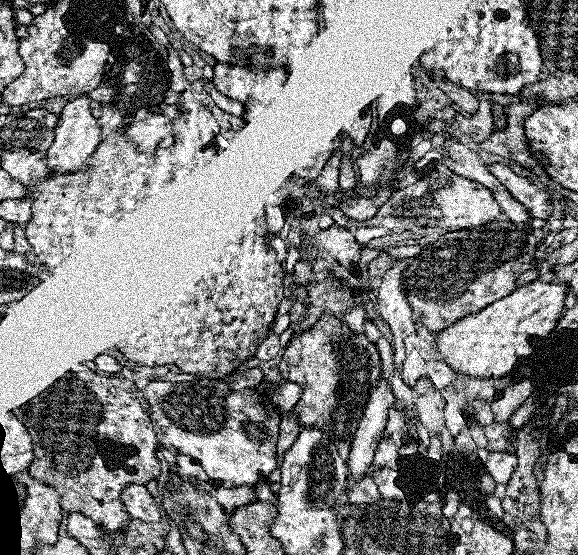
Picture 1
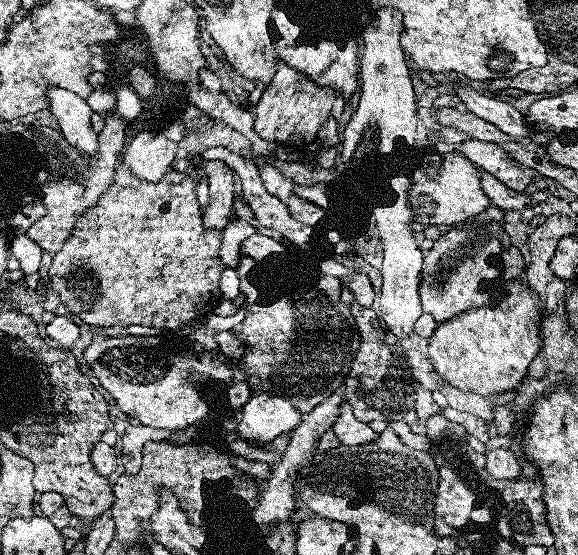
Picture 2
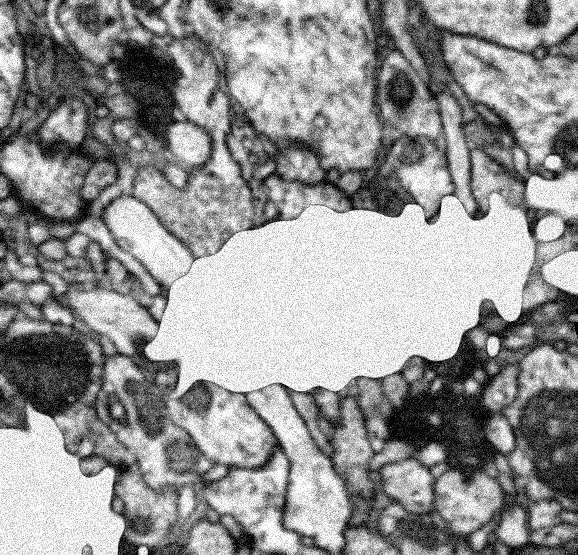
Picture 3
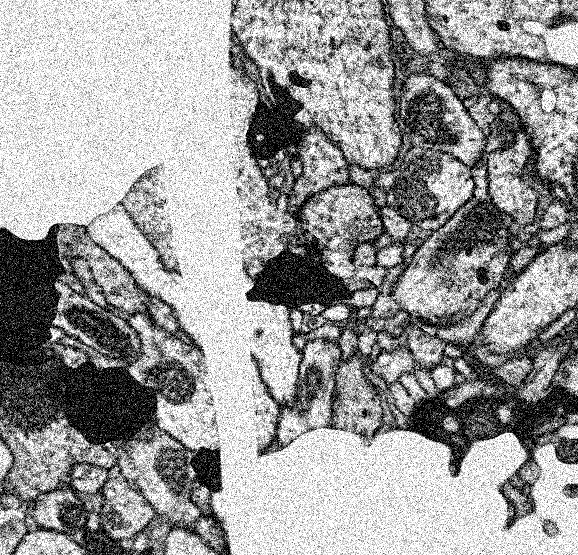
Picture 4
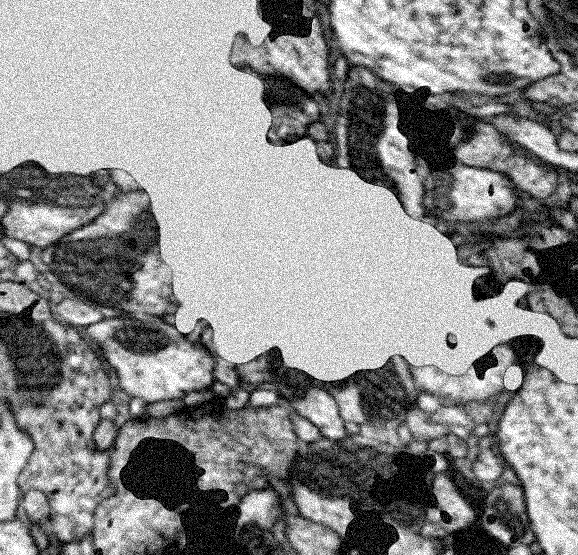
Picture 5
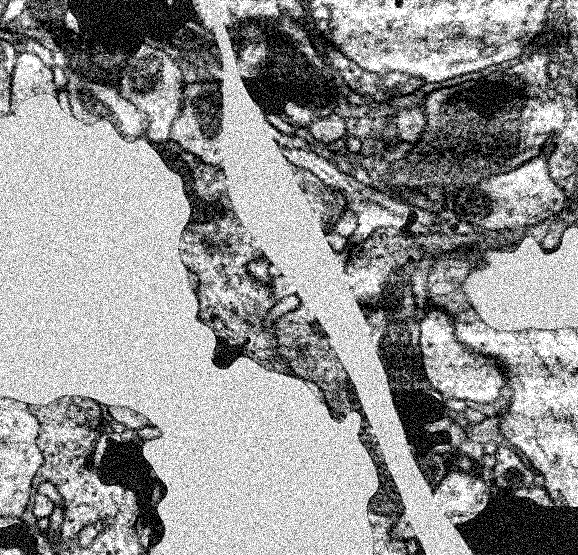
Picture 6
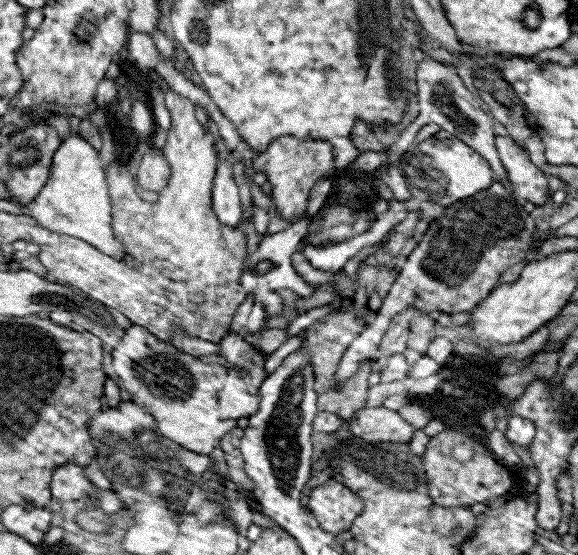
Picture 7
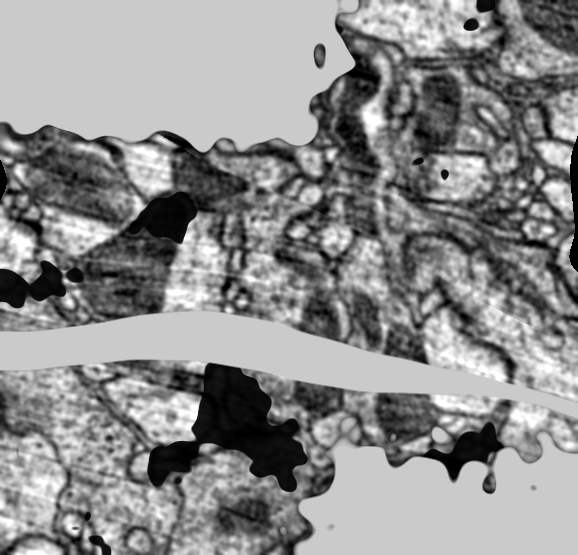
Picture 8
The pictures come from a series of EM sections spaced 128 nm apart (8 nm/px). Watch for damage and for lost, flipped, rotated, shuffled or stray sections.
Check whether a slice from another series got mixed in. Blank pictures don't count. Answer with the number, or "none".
none

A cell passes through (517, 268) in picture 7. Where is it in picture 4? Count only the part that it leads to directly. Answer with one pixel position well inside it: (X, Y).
(461, 334)

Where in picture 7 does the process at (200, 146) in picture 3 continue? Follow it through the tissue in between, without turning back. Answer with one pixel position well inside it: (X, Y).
(155, 172)

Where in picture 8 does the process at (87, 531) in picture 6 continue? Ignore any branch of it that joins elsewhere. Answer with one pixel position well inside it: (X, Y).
(139, 540)

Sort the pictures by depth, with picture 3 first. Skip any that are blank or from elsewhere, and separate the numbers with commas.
3, 4, 7, 1, 2, 5, 8, 6

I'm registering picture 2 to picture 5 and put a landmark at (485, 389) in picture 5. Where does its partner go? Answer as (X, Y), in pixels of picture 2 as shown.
(490, 392)

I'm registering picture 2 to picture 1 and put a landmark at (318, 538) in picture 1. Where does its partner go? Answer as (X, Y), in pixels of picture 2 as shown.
(265, 489)

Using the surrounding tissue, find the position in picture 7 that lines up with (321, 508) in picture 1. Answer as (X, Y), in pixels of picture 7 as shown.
(286, 433)

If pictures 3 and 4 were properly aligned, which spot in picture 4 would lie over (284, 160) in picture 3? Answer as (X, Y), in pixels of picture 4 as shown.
(317, 166)

